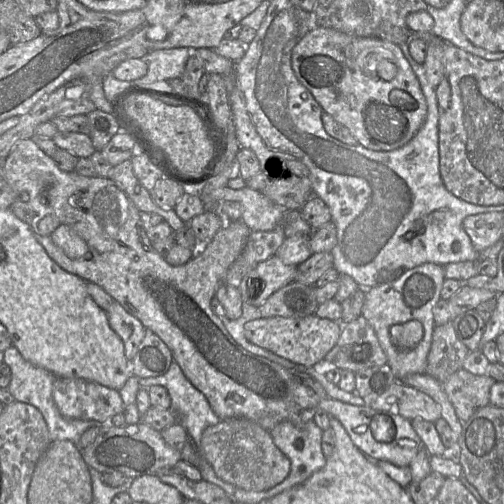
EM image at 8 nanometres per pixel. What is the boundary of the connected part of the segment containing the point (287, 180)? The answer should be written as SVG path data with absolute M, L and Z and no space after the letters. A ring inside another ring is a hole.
M294 175L272 178L261 192L286 210L300 210L313 195L309 178L299 178Z

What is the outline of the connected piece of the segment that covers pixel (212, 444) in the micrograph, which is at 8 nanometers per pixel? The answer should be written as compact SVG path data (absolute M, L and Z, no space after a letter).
M245 418L223 419L204 429L201 447L216 475L223 481L249 491L265 491L284 481L290 473L290 459L274 444L270 433Z

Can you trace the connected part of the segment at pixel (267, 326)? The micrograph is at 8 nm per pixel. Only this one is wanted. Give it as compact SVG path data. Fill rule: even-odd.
M316 314L304 317L258 318L244 325L244 335L251 343L306 368L325 359L327 353L336 345L341 330L340 322L320 318Z

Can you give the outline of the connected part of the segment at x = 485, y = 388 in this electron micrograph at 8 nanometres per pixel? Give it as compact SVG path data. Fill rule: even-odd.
M461 368L442 382L457 418L466 422L476 410L490 405L490 390L496 382L489 375L475 375Z

